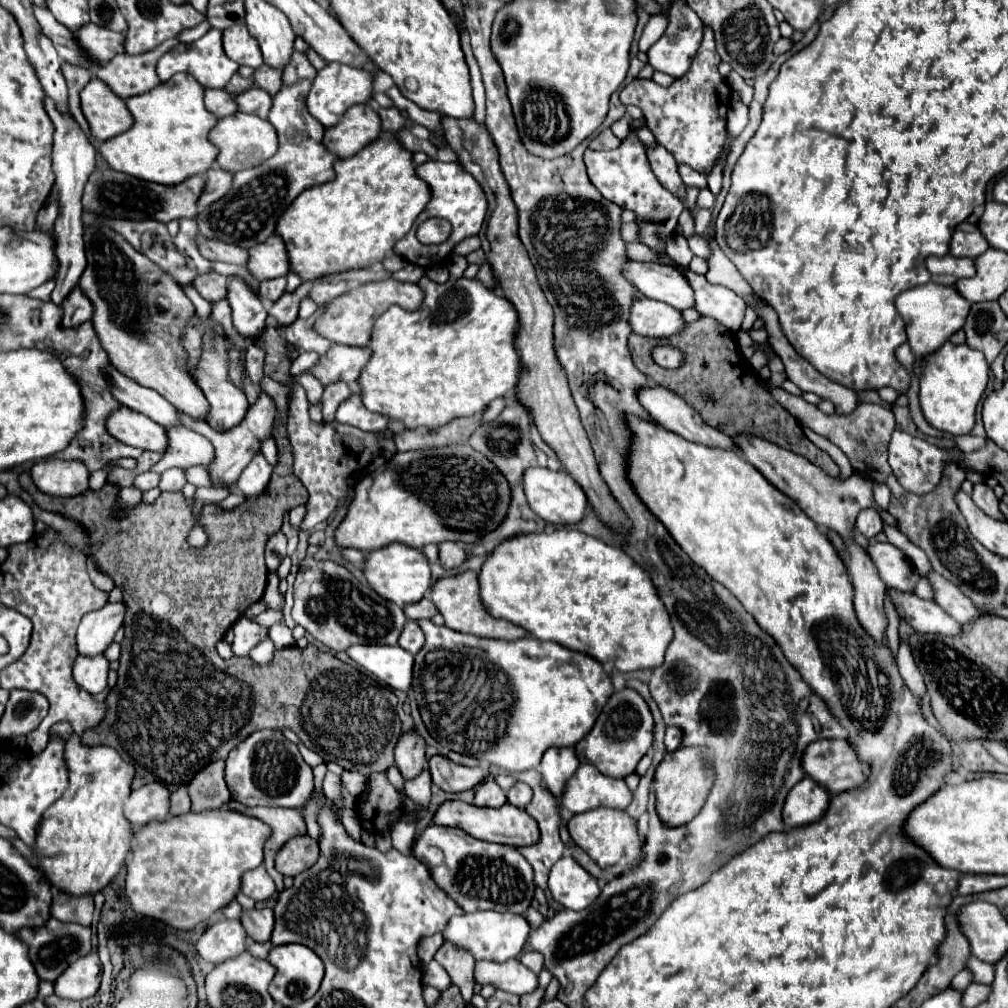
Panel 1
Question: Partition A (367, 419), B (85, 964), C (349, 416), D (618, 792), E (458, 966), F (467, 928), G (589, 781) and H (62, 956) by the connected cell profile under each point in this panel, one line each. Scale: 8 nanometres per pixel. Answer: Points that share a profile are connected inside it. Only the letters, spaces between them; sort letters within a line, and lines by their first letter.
A C
B
D G
E
F
H

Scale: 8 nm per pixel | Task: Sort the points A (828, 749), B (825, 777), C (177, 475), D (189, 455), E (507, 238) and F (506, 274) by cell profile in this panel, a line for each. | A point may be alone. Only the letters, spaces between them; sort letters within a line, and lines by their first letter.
A B
C
D
E F

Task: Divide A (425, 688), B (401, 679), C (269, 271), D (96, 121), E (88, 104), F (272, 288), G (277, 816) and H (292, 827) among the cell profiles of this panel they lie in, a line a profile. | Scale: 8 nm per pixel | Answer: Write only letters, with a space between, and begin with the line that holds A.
A
B
C
D E
F
G H

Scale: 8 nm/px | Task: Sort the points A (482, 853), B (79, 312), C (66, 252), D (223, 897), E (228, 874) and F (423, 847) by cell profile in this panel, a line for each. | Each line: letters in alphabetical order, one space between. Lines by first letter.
A F
B
C
D E

